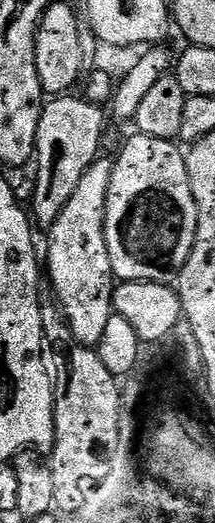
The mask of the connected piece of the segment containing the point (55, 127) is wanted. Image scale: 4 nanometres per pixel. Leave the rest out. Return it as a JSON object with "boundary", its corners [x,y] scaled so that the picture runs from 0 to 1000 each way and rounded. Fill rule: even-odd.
{"boundary":[[[391,184],[340,185],[233,185],[191,207],[163,296],[172,342],[153,348],[153,402],[144,394],[144,417],[177,434],[223,436],[256,428],[256,421],[274,421],[274,405],[312,398],[312,382],[330,382],[367,344],[386,344],[386,329],[405,329],[405,321],[423,321],[423,314],[474,293],[470,254],[488,249],[493,212]]]}

